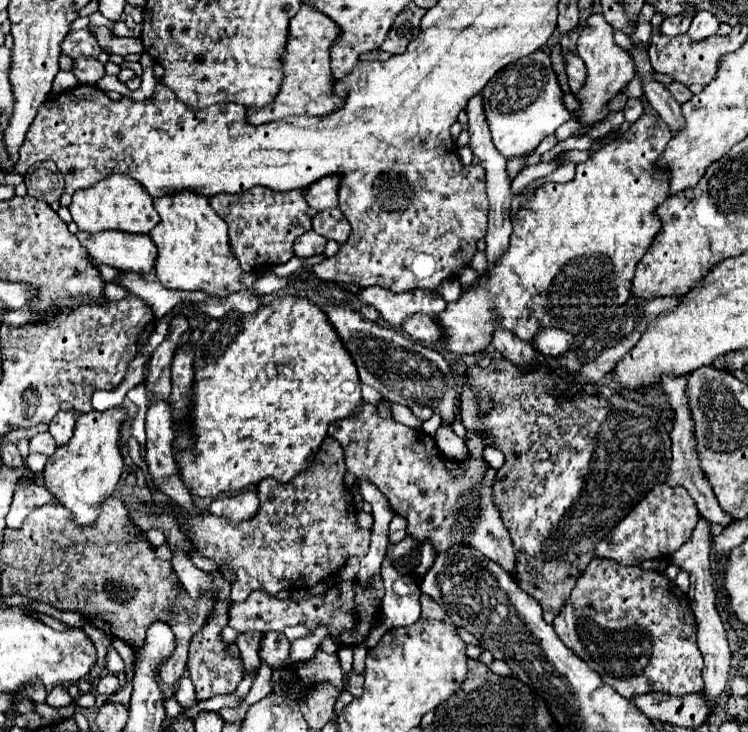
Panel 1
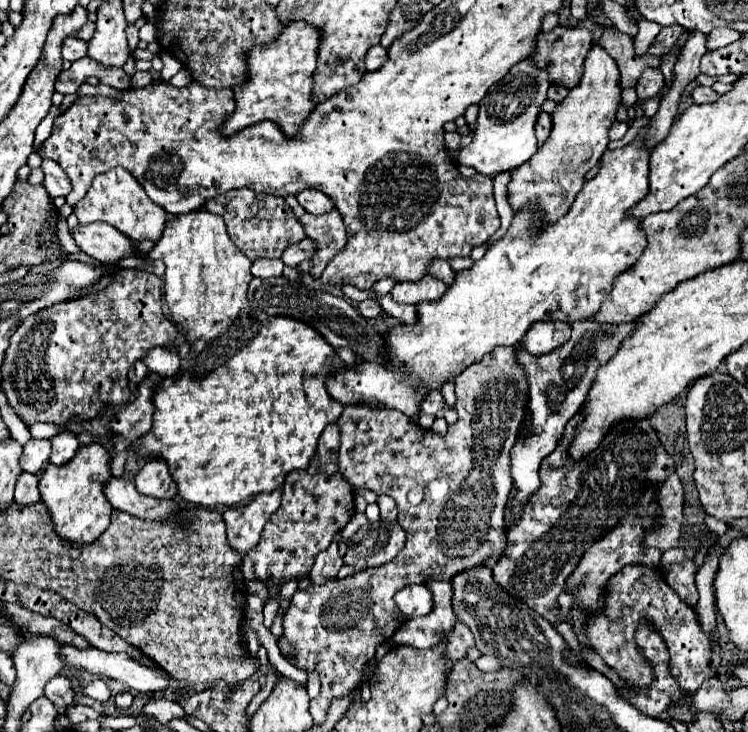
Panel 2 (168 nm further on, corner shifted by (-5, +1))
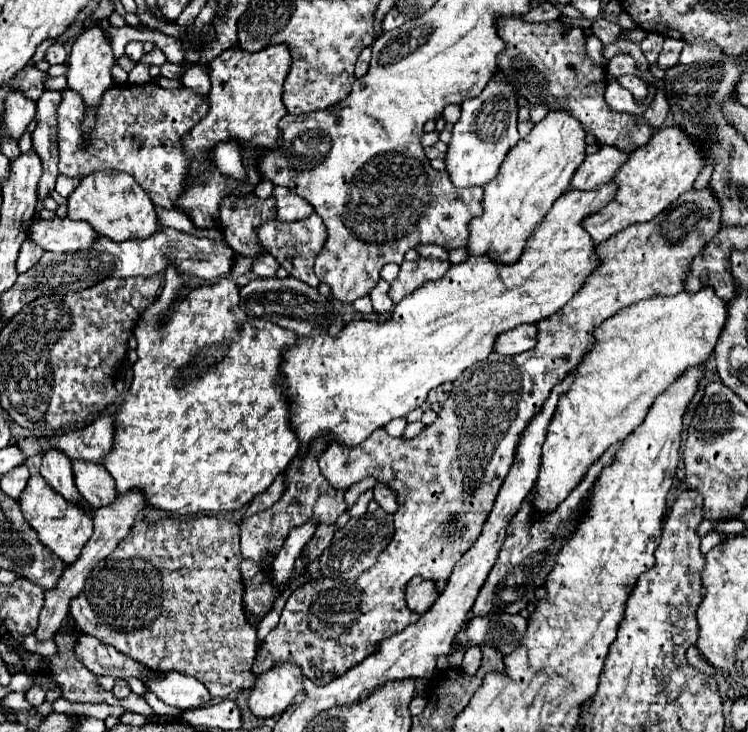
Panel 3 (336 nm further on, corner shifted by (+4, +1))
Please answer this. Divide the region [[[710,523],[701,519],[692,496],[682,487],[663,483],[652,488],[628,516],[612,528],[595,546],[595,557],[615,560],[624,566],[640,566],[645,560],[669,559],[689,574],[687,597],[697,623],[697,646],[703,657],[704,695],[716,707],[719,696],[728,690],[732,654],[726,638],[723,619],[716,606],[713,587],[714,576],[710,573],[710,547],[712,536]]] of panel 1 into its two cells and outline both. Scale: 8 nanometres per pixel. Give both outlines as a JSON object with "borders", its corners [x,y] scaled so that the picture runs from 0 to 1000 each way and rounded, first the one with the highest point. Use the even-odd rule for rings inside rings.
{"borders":[[[[886,660],[872,667],[840,705],[795,746],[795,761],[822,765],[834,773],[856,773],[862,765],[896,764],[920,739],[937,705],[925,678],[912,665]]],[[[934,709],[925,731],[914,745],[912,745],[894,766],[902,769],[910,779],[921,784],[921,805],[918,816],[925,835],[928,835],[932,851],[932,883],[940,898],[940,928],[943,937],[941,949],[951,958],[952,966],[957,966],[961,951],[969,943],[973,943],[973,930],[976,929],[975,917],[977,914],[979,893],[971,872],[971,859],[968,859],[967,846],[961,840],[957,828],[957,811],[953,802],[955,787],[949,783],[949,747],[952,746],[952,732],[949,730],[949,714]]]]}

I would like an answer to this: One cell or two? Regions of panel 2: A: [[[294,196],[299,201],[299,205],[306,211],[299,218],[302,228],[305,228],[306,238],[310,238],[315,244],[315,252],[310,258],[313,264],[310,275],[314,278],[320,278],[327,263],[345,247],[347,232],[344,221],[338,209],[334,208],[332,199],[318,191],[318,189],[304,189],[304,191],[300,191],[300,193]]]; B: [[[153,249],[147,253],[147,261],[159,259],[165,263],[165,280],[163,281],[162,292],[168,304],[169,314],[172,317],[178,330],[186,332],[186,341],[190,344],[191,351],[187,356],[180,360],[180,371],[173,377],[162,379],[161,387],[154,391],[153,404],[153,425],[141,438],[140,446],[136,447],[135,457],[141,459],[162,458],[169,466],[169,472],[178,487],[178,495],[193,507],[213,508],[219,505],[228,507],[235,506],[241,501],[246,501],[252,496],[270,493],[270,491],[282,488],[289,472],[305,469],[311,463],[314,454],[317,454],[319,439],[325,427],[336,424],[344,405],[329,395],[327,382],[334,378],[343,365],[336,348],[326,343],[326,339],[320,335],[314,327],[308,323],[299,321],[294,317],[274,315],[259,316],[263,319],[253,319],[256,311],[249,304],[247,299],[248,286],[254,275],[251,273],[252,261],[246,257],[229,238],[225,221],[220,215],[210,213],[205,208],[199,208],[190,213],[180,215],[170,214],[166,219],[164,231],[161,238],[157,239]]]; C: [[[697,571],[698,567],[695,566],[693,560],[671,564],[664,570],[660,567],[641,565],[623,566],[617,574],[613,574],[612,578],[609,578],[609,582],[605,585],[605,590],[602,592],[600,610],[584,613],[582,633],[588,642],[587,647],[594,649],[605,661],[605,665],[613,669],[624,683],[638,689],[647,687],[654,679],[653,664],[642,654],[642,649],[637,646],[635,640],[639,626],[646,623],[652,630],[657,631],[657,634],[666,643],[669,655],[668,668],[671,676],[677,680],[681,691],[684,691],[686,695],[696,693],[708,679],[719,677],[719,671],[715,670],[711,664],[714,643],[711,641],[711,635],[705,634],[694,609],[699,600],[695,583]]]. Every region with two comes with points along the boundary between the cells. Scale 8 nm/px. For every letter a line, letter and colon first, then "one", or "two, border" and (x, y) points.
A: two, border (333, 209), (322, 214), (306, 213)
B: one
C: two, border (664, 570), (666, 582), (687, 604), (693, 606)

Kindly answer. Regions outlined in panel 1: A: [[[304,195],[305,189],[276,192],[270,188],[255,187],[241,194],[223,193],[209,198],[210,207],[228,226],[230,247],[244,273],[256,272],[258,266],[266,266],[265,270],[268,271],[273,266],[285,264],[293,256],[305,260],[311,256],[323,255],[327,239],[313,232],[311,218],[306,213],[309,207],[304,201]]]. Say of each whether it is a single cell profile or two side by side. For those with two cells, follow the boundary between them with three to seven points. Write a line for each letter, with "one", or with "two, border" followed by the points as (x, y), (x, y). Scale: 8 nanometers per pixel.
A: two, border (311, 229), (304, 231), (294, 241), (292, 245), (293, 255)

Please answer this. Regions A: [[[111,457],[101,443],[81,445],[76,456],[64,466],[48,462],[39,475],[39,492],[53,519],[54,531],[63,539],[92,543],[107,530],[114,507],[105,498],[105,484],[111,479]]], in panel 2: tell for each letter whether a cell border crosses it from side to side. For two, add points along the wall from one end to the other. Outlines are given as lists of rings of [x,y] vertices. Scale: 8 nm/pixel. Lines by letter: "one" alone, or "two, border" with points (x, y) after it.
A: one

